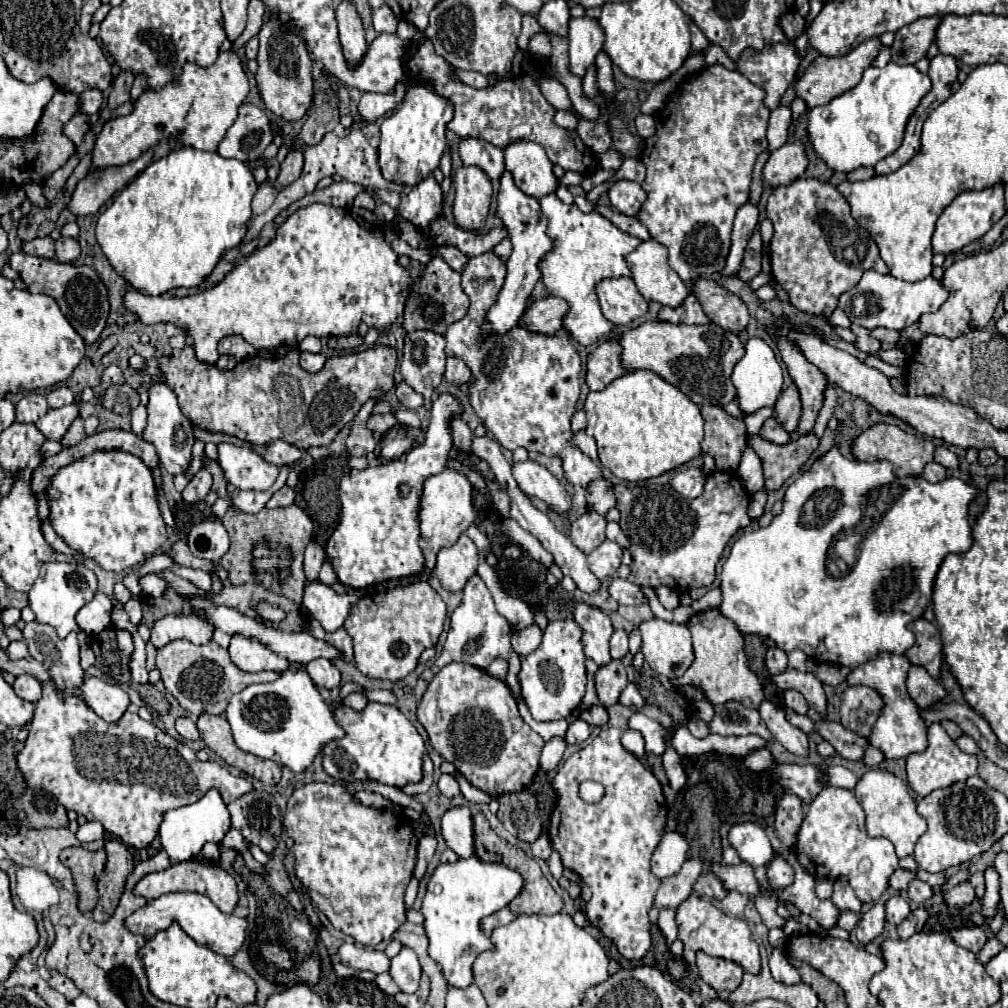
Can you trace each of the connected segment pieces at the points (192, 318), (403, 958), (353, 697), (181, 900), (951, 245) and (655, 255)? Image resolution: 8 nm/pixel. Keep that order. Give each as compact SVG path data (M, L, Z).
M314 202L288 216L268 246L256 250L246 262L232 268L232 272L228 272L214 288L198 290L184 298L148 296L136 288L128 288L124 294L124 306L134 312L142 324L172 322L176 326L186 326L186 332L194 340L196 358L206 364L216 364L220 358L216 346L220 338L228 334L240 334L260 354L268 356L276 344L298 344L308 334L318 338L352 334L360 322L376 326L382 332L400 316L410 282L410 272L398 266L396 252L386 244L382 230L364 230L346 208Z
M404 946L392 960L390 960L390 972L388 972L394 982L400 986L402 992L412 994L418 988L418 980L422 974L422 968L418 964L418 956L416 952L412 952L412 948Z
M352 692L348 698L344 698L344 704L354 708L356 712L362 712L368 704L368 698L366 698L366 692Z
M172 892L172 894L164 894L158 896L156 900L150 900L144 908L136 910L132 916L128 916L124 920L124 926L134 932L134 934L142 934L144 938L152 938L158 930L168 928L172 922L178 922L180 928L198 944L210 948L216 954L222 954L226 958L232 958L238 948L244 942L244 934L246 934L246 918L238 918L234 914L224 914L220 912L208 896L204 894L196 894L196 892Z
M1000 184L980 190L980 192L972 190L972 192L958 194L938 216L936 230L932 236L934 254L952 254L952 252L958 252L960 248L964 248L966 244L982 238L992 228L992 224L996 224L1004 216L1004 212L1006 212L1004 190Z
M654 238L640 242L638 248L626 256L626 262L638 292L646 300L676 308L684 302L684 296L688 296L686 284L668 266L668 250Z

